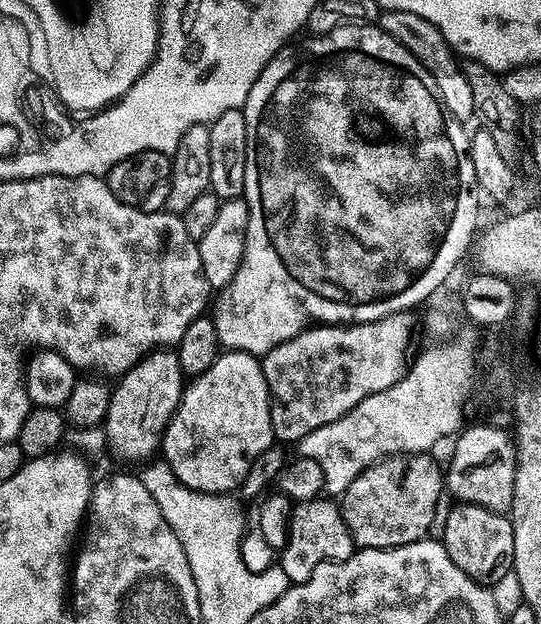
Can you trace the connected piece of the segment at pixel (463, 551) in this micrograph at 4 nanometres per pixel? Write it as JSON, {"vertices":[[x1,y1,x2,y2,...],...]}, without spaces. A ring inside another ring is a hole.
{"vertices":[[457,502,444,519,442,542,450,561,476,583,491,585,512,571,514,534,507,514,491,511,473,503]]}

